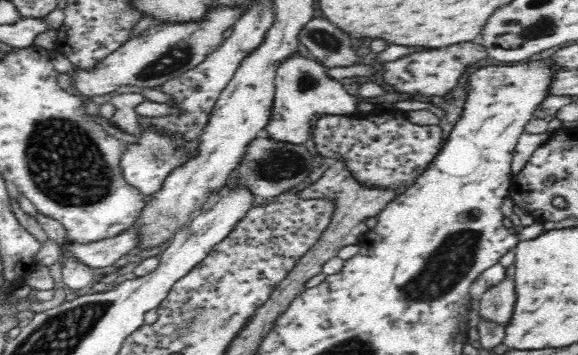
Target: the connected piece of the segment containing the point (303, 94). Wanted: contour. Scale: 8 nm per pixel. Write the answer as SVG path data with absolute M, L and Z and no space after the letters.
M301 55L296 56L277 71L274 83L276 90L272 113L262 131L269 141L310 146L313 134L311 121L314 115L337 115L349 118L359 115L360 99L349 94L339 81L330 79L326 74L326 68L318 61L309 60Z

